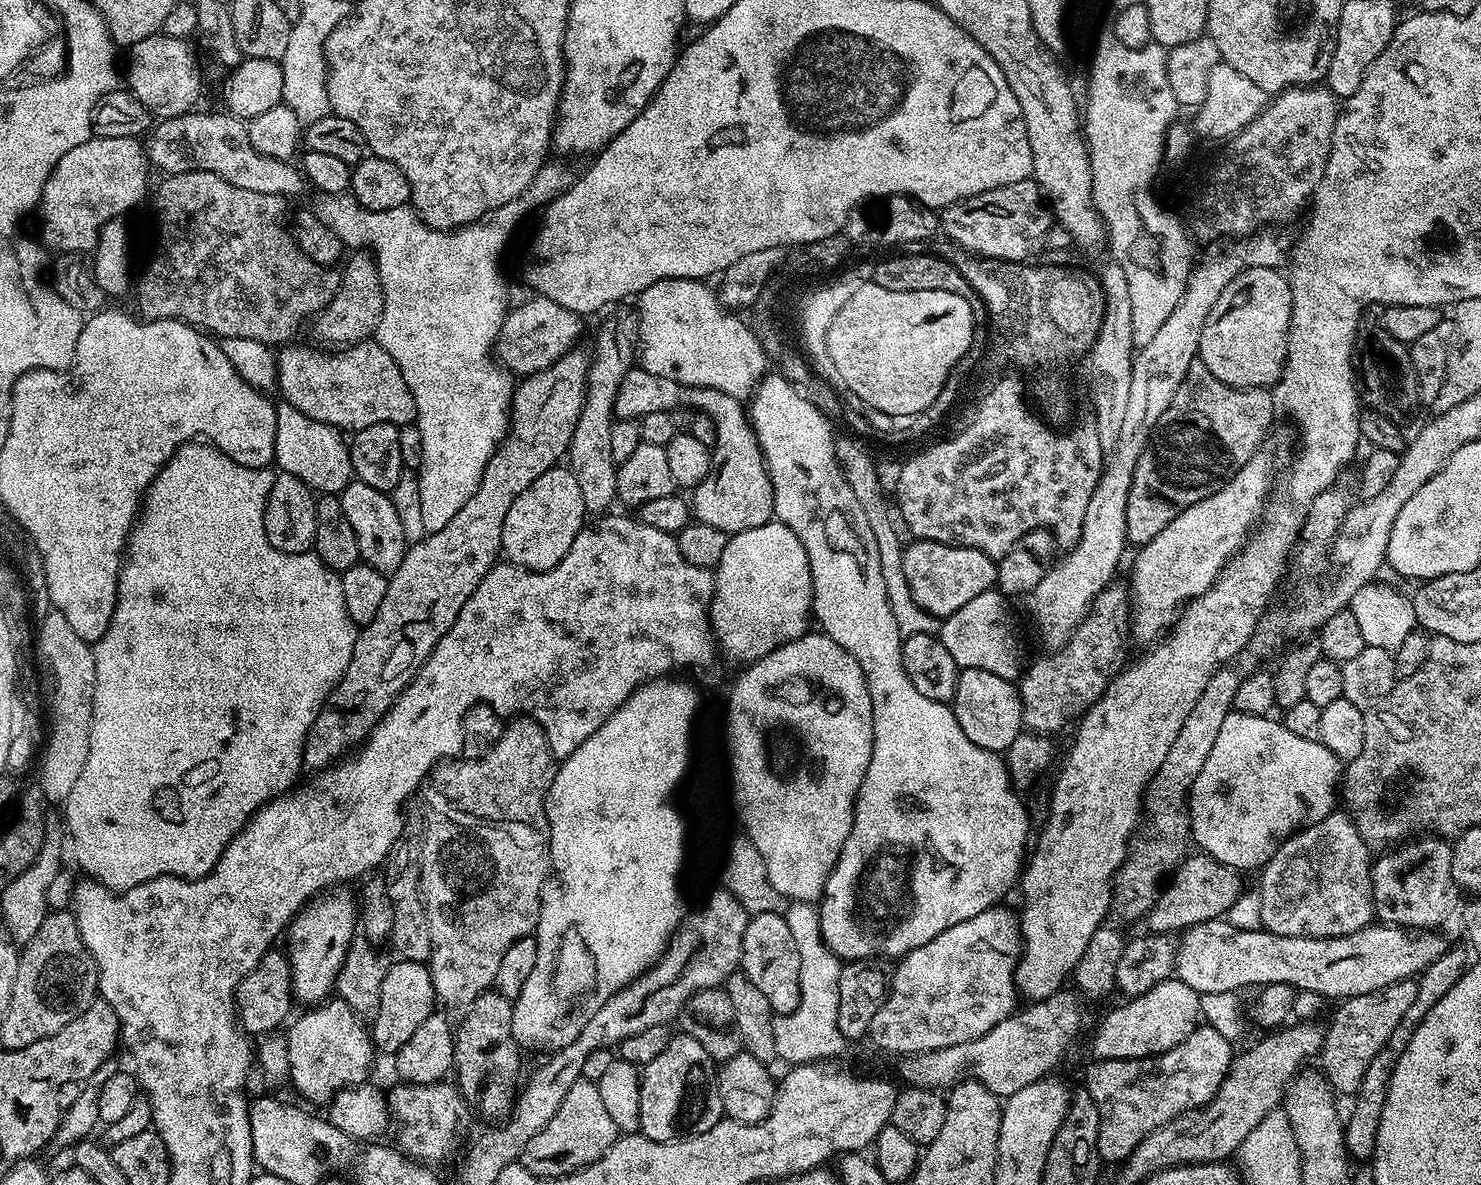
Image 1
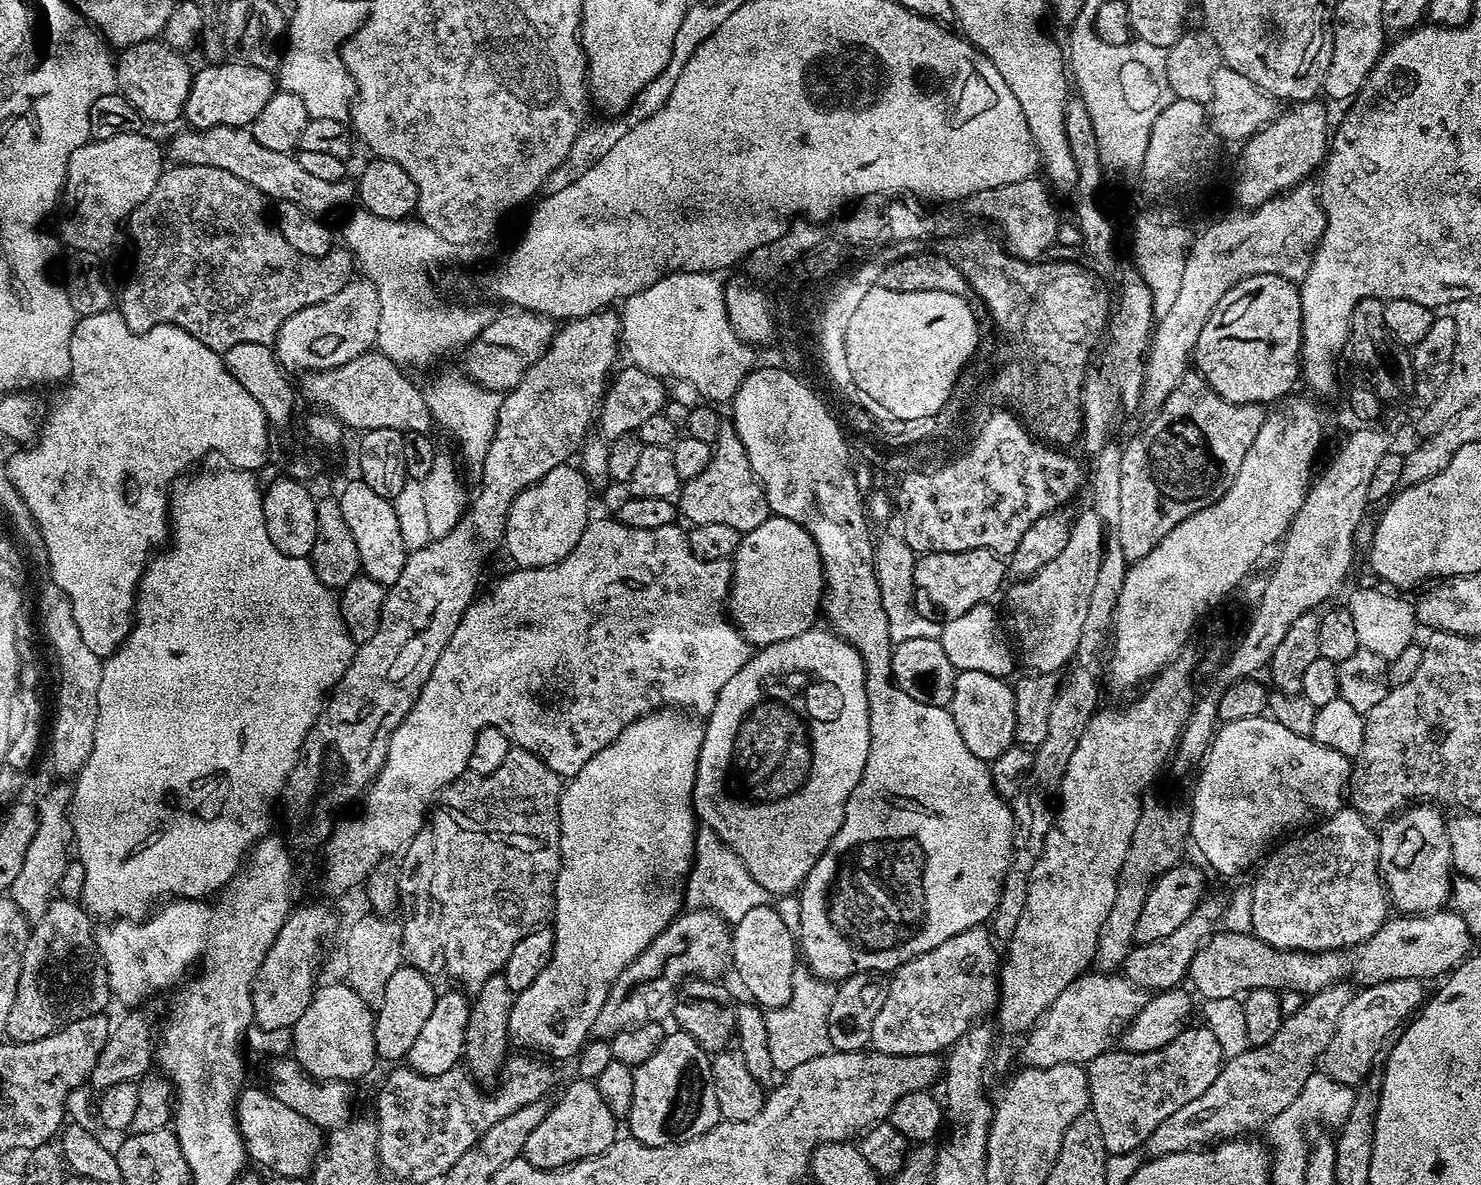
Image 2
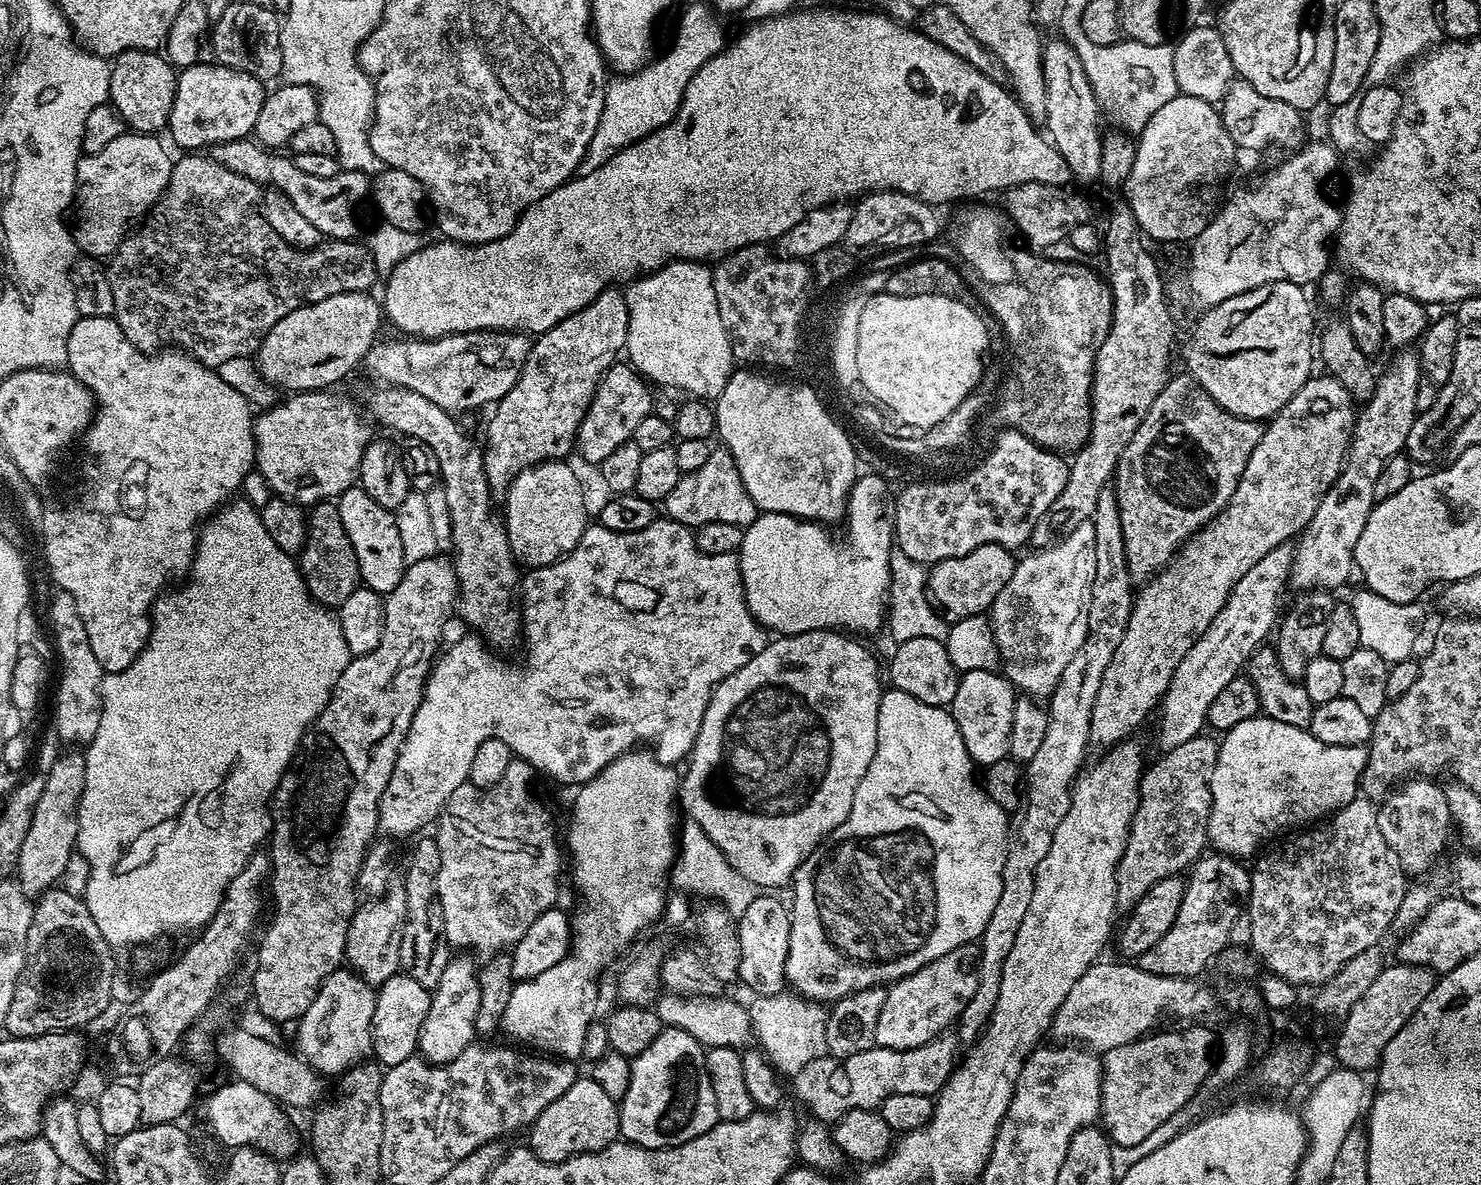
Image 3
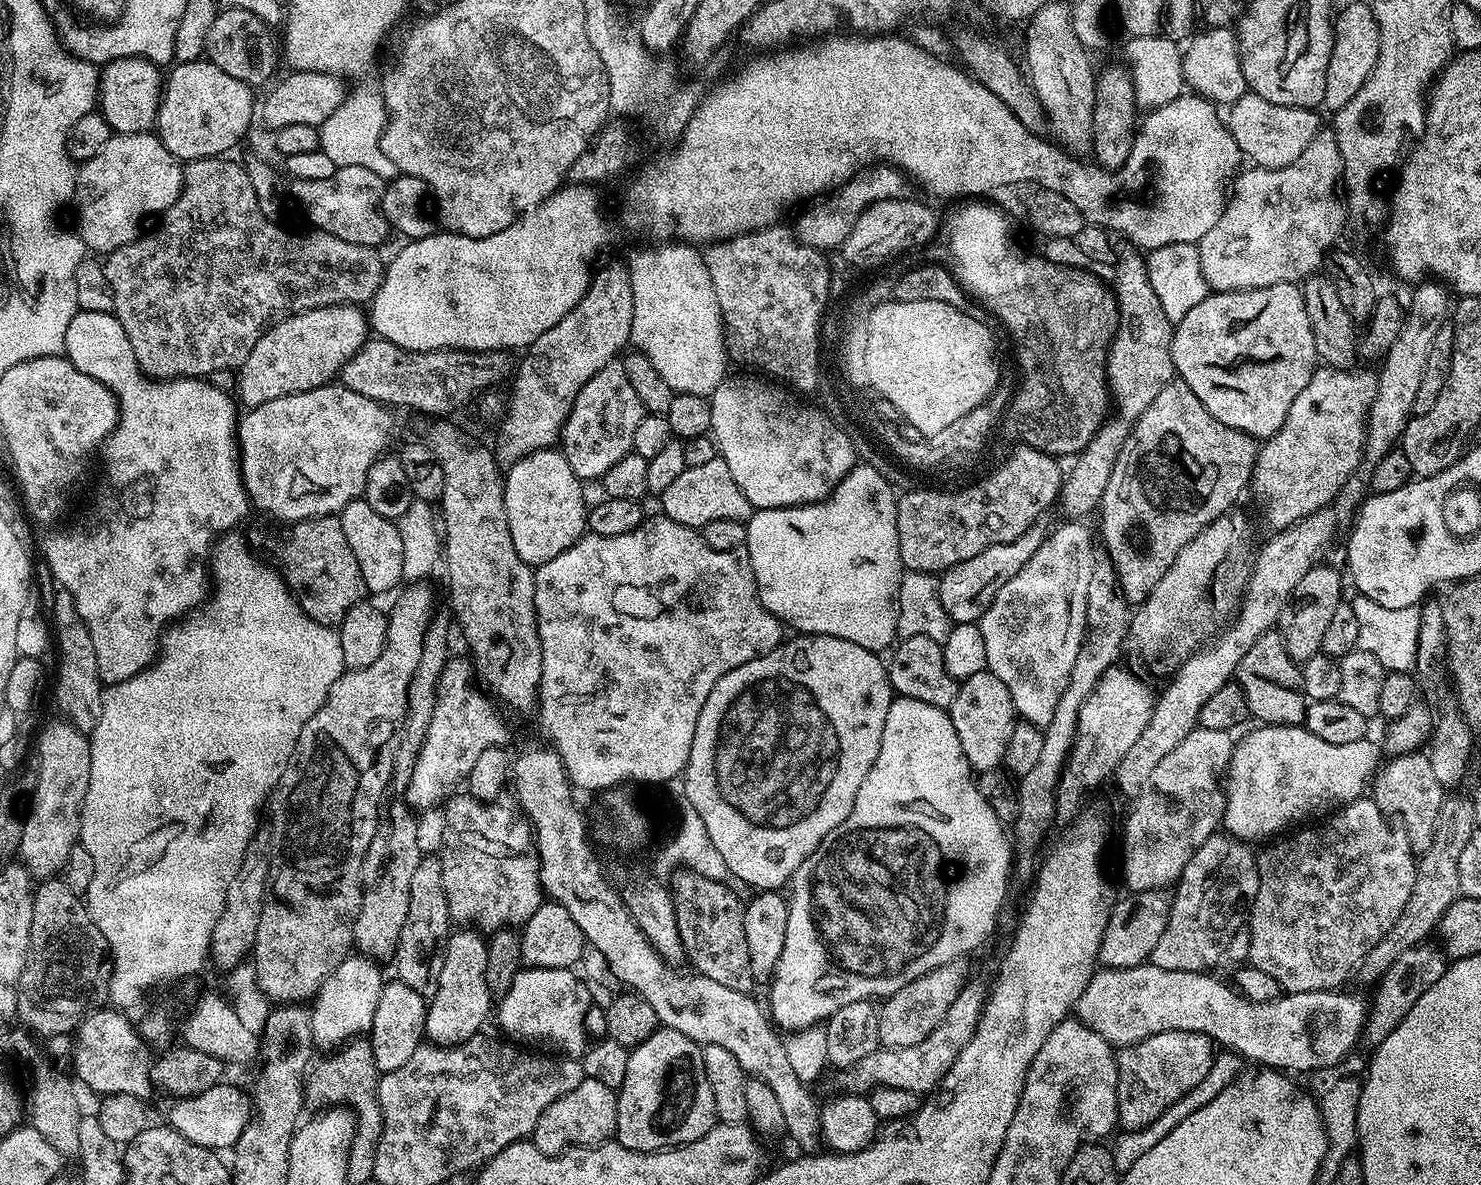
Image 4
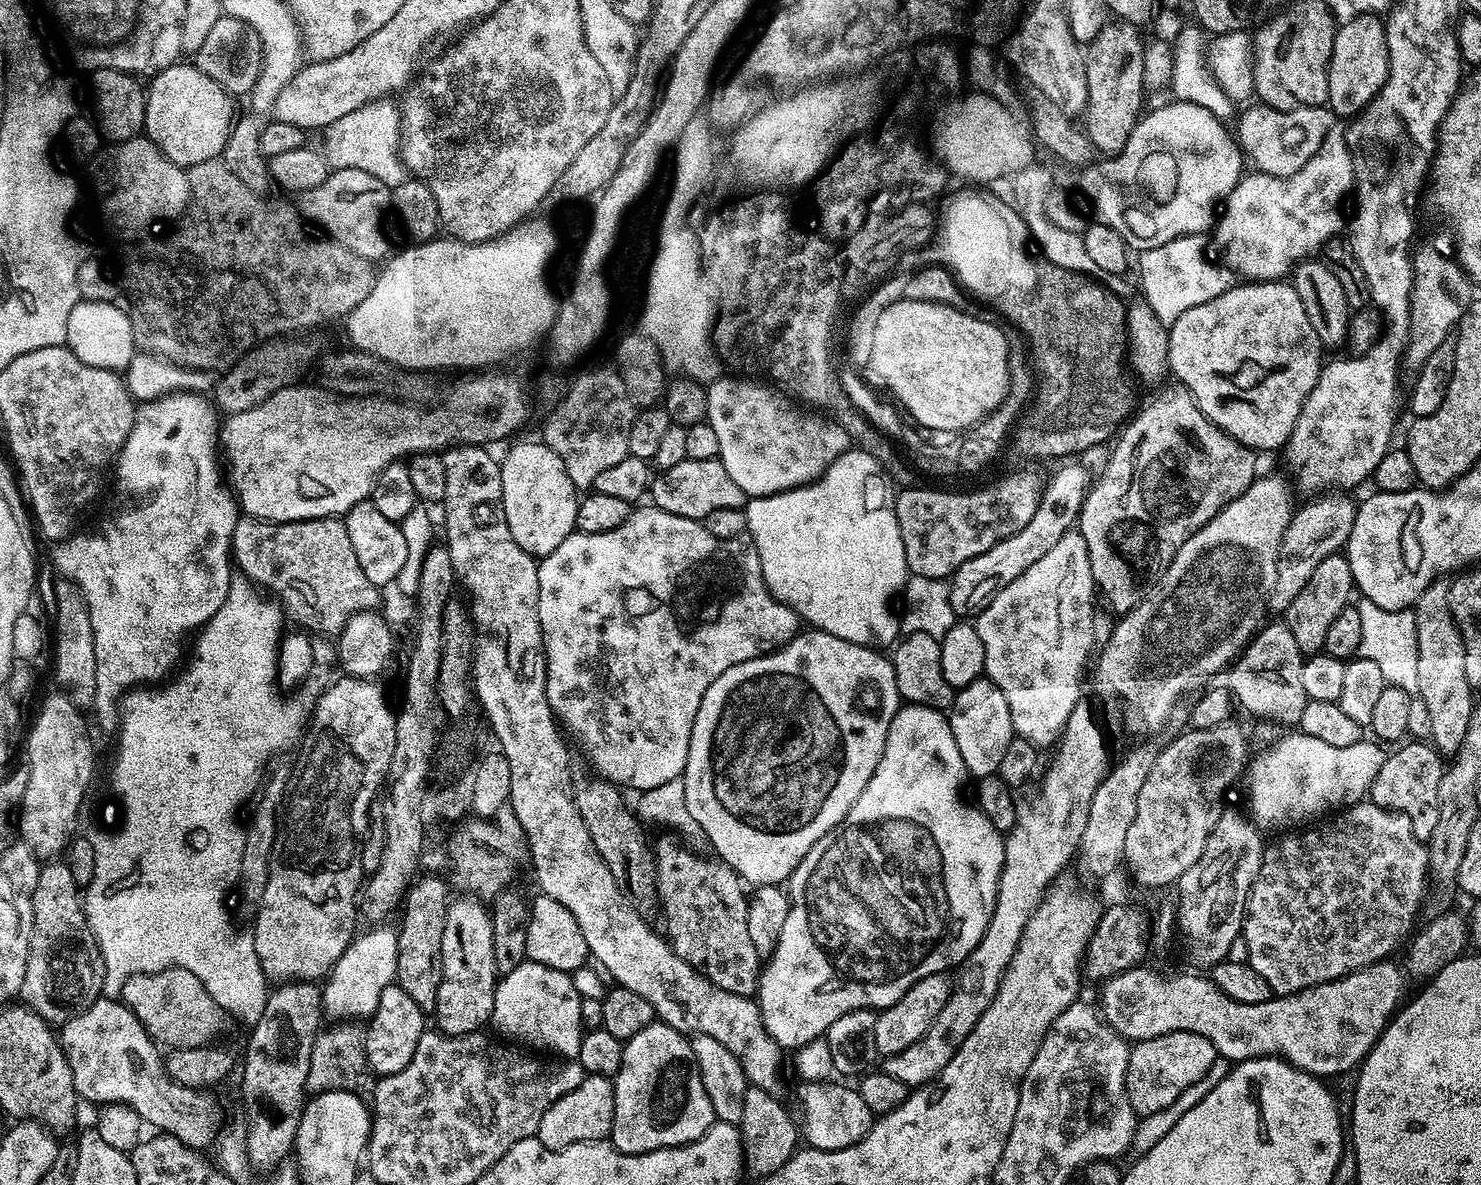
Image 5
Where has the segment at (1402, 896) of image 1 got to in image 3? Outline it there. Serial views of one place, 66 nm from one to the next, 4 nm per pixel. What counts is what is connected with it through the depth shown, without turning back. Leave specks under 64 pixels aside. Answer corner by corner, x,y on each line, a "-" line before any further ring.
1409,778
1399,786
1392,789
1387,796
1379,801
1376,808
1376,821
1378,830
1382,830
1382,838
1386,838
1388,851
1397,868
1409,877
1416,878
1419,872
1424,872
1436,860
1436,855
1444,848
1448,840
1448,828
1450,832
1450,817
1448,815
1448,803
1443,787
1432,778

